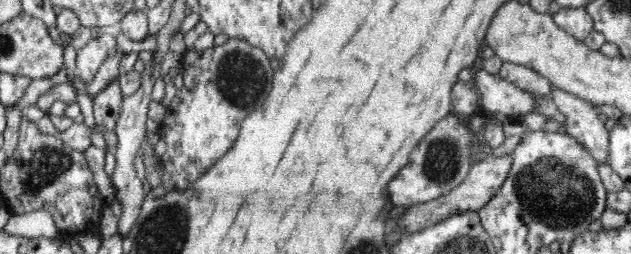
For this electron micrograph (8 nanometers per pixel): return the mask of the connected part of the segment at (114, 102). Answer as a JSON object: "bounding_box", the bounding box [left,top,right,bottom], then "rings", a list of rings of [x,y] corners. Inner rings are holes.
{"bounding_box":[92,81,123,130],"rings":[[[111,81],[106,88],[92,98],[94,119],[102,130],[114,130],[123,102],[119,81]]]}

